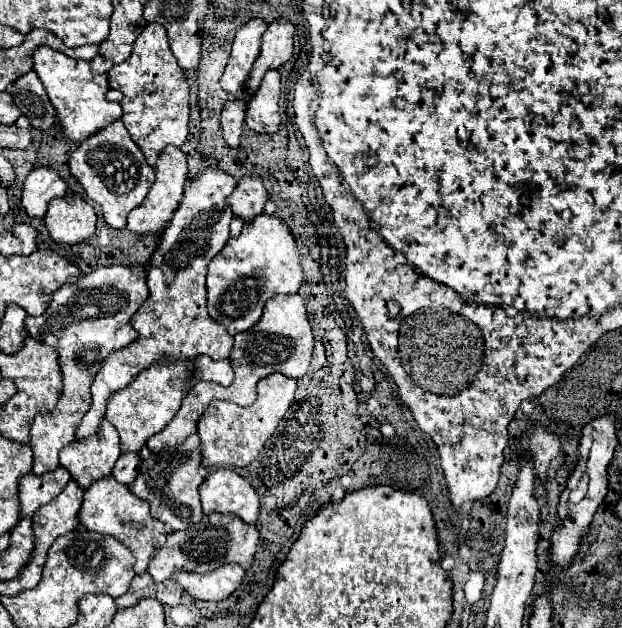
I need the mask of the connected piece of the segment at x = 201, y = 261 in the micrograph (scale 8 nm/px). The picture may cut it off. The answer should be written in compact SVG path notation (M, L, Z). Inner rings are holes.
M203 169L199 177L189 179L185 185L185 193L181 199L179 209L175 211L169 227L163 231L161 241L157 251L153 253L151 261L149 261L149 269L147 269L147 287L149 287L149 299L143 303L143 307L135 313L133 317L133 327L139 333L137 341L131 343L129 347L125 347L123 351L115 351L111 353L103 367L99 369L95 383L91 385L91 393L93 393L93 403L91 409L85 413L85 417L81 419L81 423L75 429L75 437L77 439L85 439L93 433L99 431L101 421L105 417L105 409L107 409L107 399L125 389L129 383L135 381L135 377L145 371L147 367L159 363L161 359L165 363L177 363L177 361L185 361L185 359L195 359L199 355L209 355L211 359L227 359L229 351L233 347L233 337L227 335L225 325L215 323L209 313L207 313L207 289L205 289L205 275L207 275L207 265L209 261L223 249L223 245L229 239L229 223L231 223L231 211L227 211L225 199L227 195L231 195L231 191L235 189L235 179L221 171L221 169Z

